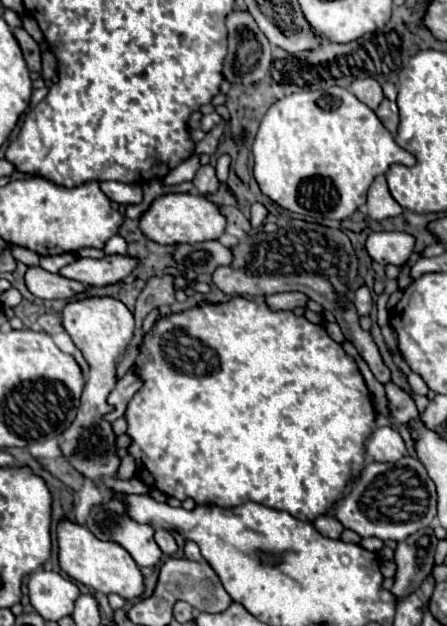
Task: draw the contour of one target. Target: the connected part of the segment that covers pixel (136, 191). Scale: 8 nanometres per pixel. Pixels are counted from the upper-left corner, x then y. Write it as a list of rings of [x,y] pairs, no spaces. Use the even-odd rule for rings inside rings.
[[[101,182],[101,190],[117,204],[129,206],[139,204],[143,200],[141,186],[137,184],[121,184],[121,182]]]

